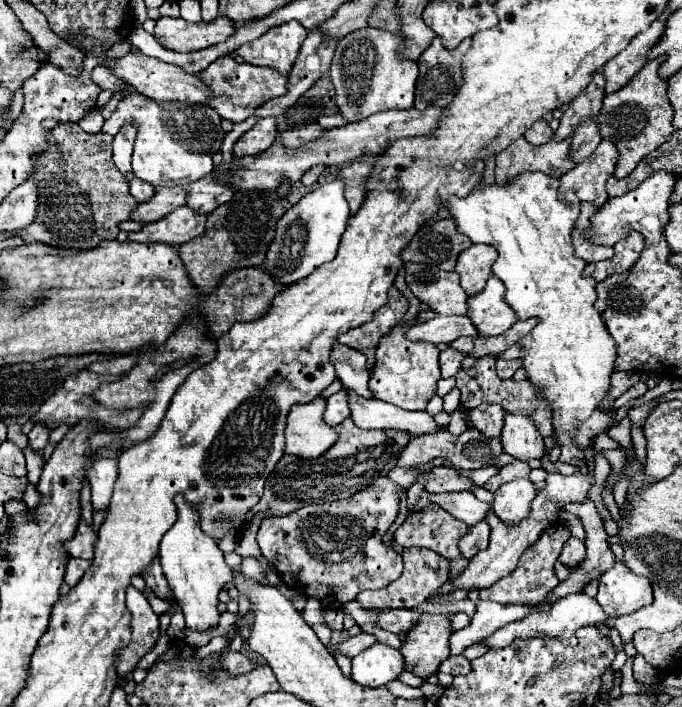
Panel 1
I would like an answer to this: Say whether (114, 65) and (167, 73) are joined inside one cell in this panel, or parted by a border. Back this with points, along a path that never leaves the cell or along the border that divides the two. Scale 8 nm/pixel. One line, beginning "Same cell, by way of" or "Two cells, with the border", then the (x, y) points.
Same cell, by way of (145, 81)

